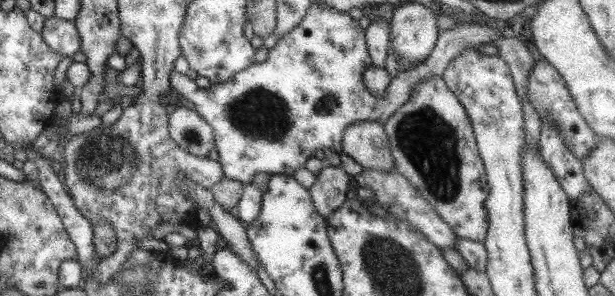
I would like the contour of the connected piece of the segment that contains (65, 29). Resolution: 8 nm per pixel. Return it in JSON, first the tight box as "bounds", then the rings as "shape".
{"bounds":[40,16,81,57],"shape":[[[55,16],[45,19],[40,35],[47,42],[49,48],[60,53],[63,57],[72,57],[81,49],[79,32],[72,21]]]}

